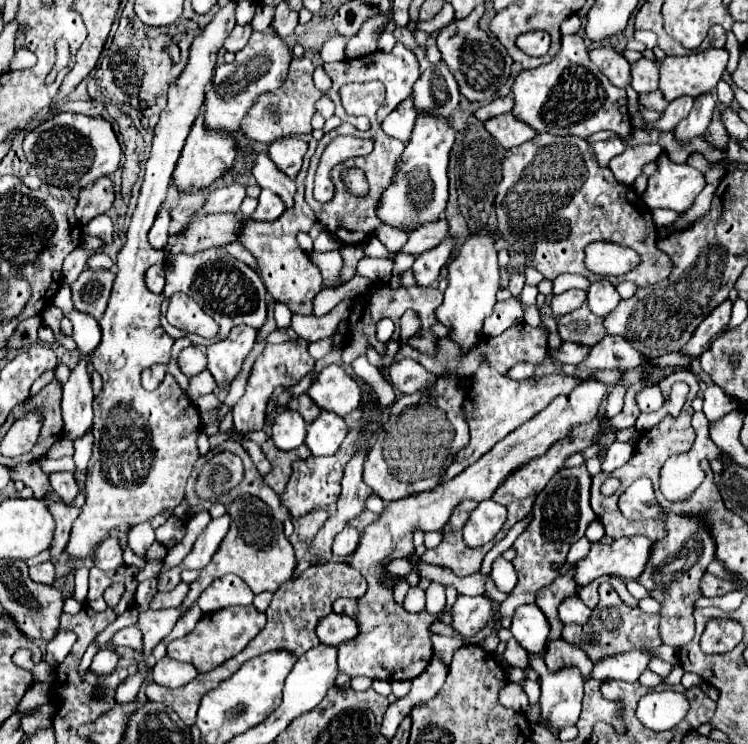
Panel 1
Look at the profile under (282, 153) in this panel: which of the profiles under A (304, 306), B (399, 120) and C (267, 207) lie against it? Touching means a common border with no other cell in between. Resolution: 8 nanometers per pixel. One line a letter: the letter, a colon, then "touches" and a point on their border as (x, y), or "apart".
A: touches (301, 166)
B: apart
C: apart

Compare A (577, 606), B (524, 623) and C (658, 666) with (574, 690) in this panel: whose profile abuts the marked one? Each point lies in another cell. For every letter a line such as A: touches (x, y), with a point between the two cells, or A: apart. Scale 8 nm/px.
A: apart
B: touches (535, 655)
C: apart

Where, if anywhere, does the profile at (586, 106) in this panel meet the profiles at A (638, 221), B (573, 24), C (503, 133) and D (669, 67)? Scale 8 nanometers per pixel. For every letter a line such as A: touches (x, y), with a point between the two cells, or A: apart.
A: touches (562, 135)
B: touches (570, 34)
C: touches (523, 122)
D: apart

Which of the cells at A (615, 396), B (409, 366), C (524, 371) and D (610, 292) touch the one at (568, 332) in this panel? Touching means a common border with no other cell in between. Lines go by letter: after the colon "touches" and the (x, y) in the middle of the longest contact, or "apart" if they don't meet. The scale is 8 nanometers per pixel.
A: apart
B: apart
C: apart
D: touches (593, 312)

